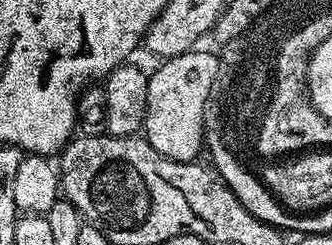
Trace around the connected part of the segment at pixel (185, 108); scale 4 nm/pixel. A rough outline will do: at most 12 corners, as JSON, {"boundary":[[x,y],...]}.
{"boundary":[[195,49],[148,76],[144,138],[164,157],[204,151],[219,56]]}

